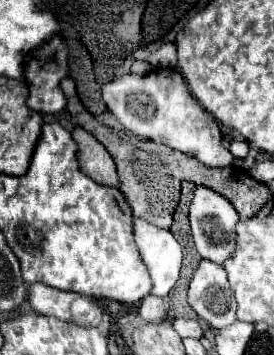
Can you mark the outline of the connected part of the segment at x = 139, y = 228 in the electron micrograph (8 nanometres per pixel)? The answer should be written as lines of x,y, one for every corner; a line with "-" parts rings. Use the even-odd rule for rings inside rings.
134,219
134,237
152,279
152,295
168,295
180,277
180,243
170,231
158,229
144,219

